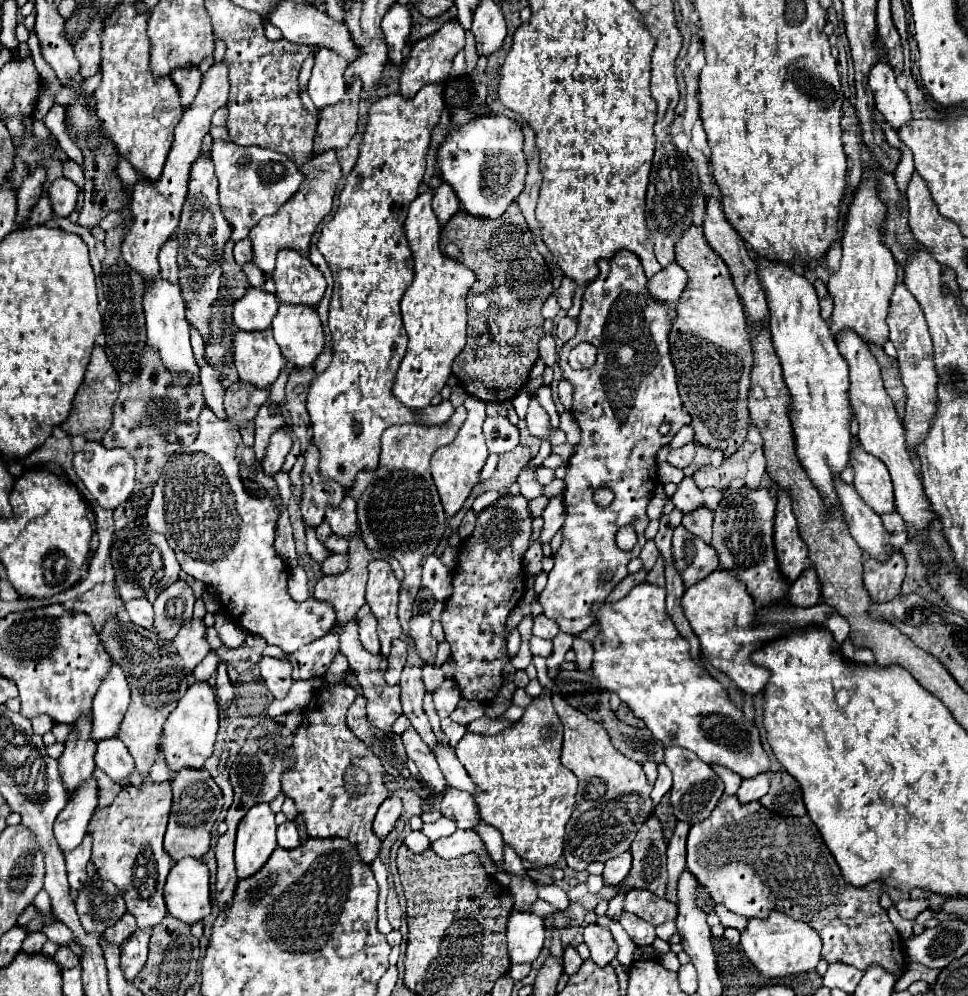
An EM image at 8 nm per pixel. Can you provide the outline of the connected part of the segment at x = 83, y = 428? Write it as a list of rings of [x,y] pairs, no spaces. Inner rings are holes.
[[[94,345],[92,359],[88,363],[84,383],[80,385],[80,389],[78,389],[78,393],[74,397],[72,411],[70,411],[68,419],[60,427],[68,435],[84,435],[88,441],[102,441],[102,437],[106,435],[106,431],[112,425],[112,405],[114,405],[118,393],[120,393],[118,373],[114,371],[112,363],[108,361],[108,355],[104,353],[104,349],[100,345]]]

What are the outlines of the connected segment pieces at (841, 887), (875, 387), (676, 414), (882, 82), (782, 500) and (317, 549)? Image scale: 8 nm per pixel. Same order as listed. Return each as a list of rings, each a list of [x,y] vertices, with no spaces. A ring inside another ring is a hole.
[[[722,795],[710,817],[692,825],[688,833],[688,869],[696,875],[698,883],[710,891],[714,903],[722,903],[726,909],[746,919],[764,919],[770,911],[778,909],[814,927],[822,937],[822,957],[828,963],[842,961],[860,971],[878,963],[898,977],[906,969],[902,939],[888,919],[886,909],[880,905],[884,883],[874,881],[864,887],[846,883],[838,863],[822,841],[818,827],[808,817],[780,817],[756,801],[744,805],[736,795]]]
[[[842,329],[836,335],[836,345],[838,351],[842,353],[842,357],[848,361],[850,365],[850,389],[848,389],[848,401],[852,405],[852,411],[858,419],[858,439],[860,445],[876,455],[878,459],[884,461],[884,465],[890,471],[892,483],[894,483],[894,497],[896,497],[896,511],[904,517],[906,521],[906,529],[910,535],[916,535],[922,529],[928,529],[928,523],[936,517],[934,511],[930,509],[930,503],[924,495],[924,487],[920,477],[914,471],[914,465],[908,457],[908,451],[904,449],[904,429],[902,429],[902,421],[894,409],[892,399],[886,395],[882,377],[880,377],[880,365],[876,361],[876,357],[870,353],[868,345],[856,335],[852,333],[852,329]]]
[[[618,251],[612,259],[600,259],[598,261],[600,273],[594,281],[588,283],[582,299],[582,309],[578,315],[578,331],[572,341],[564,343],[560,349],[560,367],[564,379],[574,387],[574,405],[572,415],[576,423],[580,425],[582,439],[574,451],[574,455],[568,461],[568,475],[564,479],[564,507],[566,507],[566,523],[562,527],[562,545],[554,555],[554,569],[548,573],[548,585],[538,595],[540,605],[544,607],[544,615],[558,623],[560,631],[576,635],[584,629],[588,629],[594,623],[594,617],[590,613],[592,603],[602,603],[610,595],[610,591],[628,575],[628,563],[632,557],[640,555],[640,549],[646,543],[644,529],[648,525],[646,517],[646,505],[654,497],[654,487],[658,483],[658,463],[656,453],[664,443],[670,443],[670,439],[676,435],[680,425],[690,423],[690,415],[684,409],[680,395],[678,395],[678,383],[674,365],[670,359],[670,347],[668,347],[668,335],[672,329],[672,321],[676,319],[674,305],[654,301],[654,297],[646,289],[646,275],[640,265],[640,259],[632,251]],[[588,341],[596,345],[598,357],[596,363],[586,371],[572,371],[568,365],[568,351]],[[668,423],[670,433],[660,435],[660,425]],[[598,487],[608,487],[614,491],[614,501],[610,507],[600,509],[592,501],[592,493]],[[622,525],[632,525],[638,533],[638,543],[632,551],[618,549],[614,537],[616,531]],[[602,573],[612,573],[614,577],[610,581],[602,581]]]
[[[878,61],[872,65],[868,75],[868,85],[874,93],[874,101],[878,111],[886,117],[886,121],[900,129],[904,123],[910,121],[910,103],[906,93],[898,87],[894,71],[888,63]]]
[[[778,489],[774,545],[776,545],[776,555],[784,577],[794,581],[808,563],[808,547],[804,545],[798,531],[796,515],[792,511],[792,497],[784,489]]]
[[[305,527],[305,533],[307,552],[317,563],[322,563],[326,557],[333,554],[333,552],[326,549],[324,544],[317,539],[315,529]]]

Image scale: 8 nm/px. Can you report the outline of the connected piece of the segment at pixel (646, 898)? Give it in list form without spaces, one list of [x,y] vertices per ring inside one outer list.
[[[632,889],[626,893],[624,911],[638,915],[640,919],[648,921],[650,925],[658,927],[668,921],[676,921],[678,907],[666,899],[656,897],[654,893],[644,893],[642,889]]]

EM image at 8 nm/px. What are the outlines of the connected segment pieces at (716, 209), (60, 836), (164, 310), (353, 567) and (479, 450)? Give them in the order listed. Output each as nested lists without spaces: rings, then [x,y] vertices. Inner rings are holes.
[[[706,197],[706,213],[704,213],[702,229],[704,229],[704,237],[706,237],[708,245],[714,249],[714,253],[718,253],[718,255],[724,259],[724,263],[726,263],[728,269],[730,269],[730,275],[732,275],[734,287],[736,287],[736,291],[738,291],[738,295],[740,295],[740,299],[742,299],[742,305],[744,305],[748,323],[750,323],[750,325],[766,325],[766,323],[768,323],[768,305],[766,305],[766,297],[764,297],[764,291],[762,291],[762,287],[760,287],[758,275],[756,275],[756,265],[754,265],[754,261],[750,259],[750,255],[748,255],[746,243],[744,243],[742,237],[732,229],[732,225],[726,221],[720,201],[714,199],[714,197]]]
[[[90,779],[74,791],[72,799],[68,799],[66,807],[54,821],[54,835],[62,853],[68,853],[82,843],[82,837],[86,835],[96,805],[96,781]]]
[[[160,275],[144,293],[144,315],[146,315],[146,345],[154,349],[168,369],[172,383],[180,387],[188,387],[198,383],[196,377],[200,375],[200,367],[190,347],[190,331],[186,321],[186,307],[180,295],[180,287],[174,283],[164,281]]]
[[[360,533],[348,537],[348,567],[338,575],[324,575],[314,589],[314,597],[328,601],[336,609],[336,625],[354,619],[364,601],[366,565],[370,563],[370,551],[364,545]]]
[[[468,395],[466,401],[464,401],[464,407],[468,409],[468,419],[460,427],[456,439],[450,445],[436,449],[434,455],[432,455],[432,461],[430,461],[434,485],[438,489],[438,495],[442,499],[442,505],[444,505],[444,511],[446,511],[448,517],[456,515],[458,509],[464,505],[472,487],[478,483],[478,473],[484,467],[486,457],[488,457],[488,449],[486,449],[484,433],[482,433],[482,425],[484,425],[484,419],[486,419],[484,401]]]

